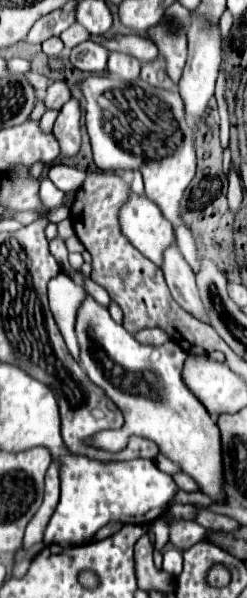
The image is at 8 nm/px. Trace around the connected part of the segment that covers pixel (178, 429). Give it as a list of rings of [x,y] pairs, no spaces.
[[[86,294],[82,306],[78,308],[76,336],[80,344],[80,364],[84,366],[88,378],[94,380],[106,396],[110,396],[126,420],[122,430],[98,432],[86,444],[106,452],[120,452],[130,436],[144,436],[154,440],[162,454],[186,470],[204,494],[224,498],[218,426],[210,418],[204,404],[182,380],[182,368],[188,354],[172,340],[162,346],[140,344],[122,324],[114,322],[108,308],[98,304],[90,294]]]

